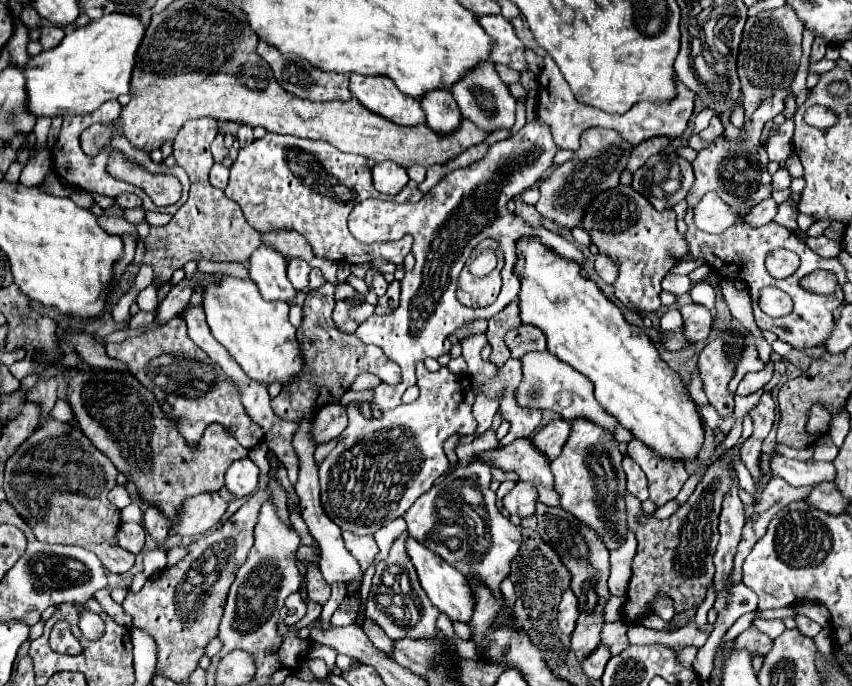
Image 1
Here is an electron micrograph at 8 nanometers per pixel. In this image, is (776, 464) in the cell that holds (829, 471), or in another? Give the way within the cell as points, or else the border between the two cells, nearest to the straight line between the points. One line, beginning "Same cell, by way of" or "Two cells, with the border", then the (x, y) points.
Same cell, by way of (790, 473)

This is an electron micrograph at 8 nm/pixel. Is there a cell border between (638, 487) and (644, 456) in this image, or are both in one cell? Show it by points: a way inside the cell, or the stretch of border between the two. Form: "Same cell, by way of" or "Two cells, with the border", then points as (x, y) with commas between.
Two cells, with the border (627, 455), (629, 455), (641, 467), (641, 470), (643, 470), (643, 472), (647, 475), (649, 499)

